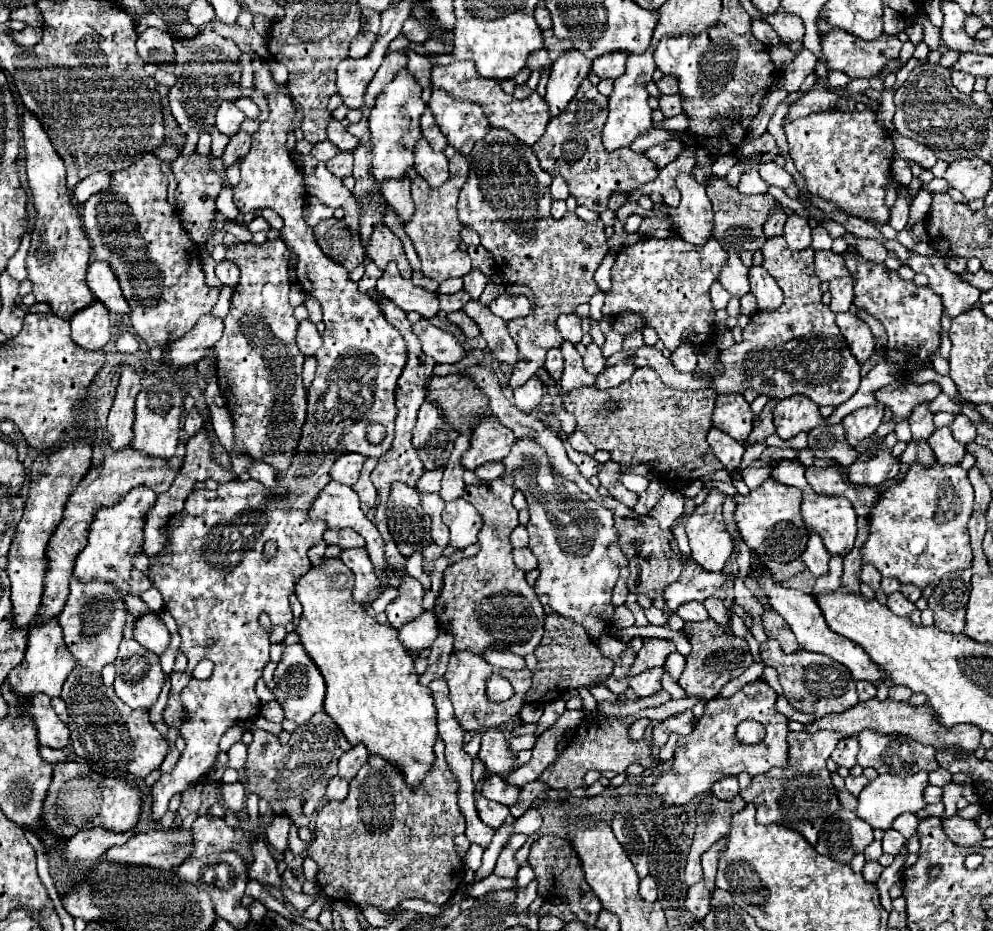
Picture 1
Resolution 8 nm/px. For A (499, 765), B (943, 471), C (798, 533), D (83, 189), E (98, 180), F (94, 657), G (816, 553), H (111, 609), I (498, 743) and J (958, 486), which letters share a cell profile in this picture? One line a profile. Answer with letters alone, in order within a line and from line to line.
A I
B J
C
D E
F H
G

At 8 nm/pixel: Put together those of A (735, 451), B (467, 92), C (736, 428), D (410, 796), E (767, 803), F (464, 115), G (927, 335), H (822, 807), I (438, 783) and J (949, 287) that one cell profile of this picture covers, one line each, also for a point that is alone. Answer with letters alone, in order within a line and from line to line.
A
B
C
D I
E H
F
G
J

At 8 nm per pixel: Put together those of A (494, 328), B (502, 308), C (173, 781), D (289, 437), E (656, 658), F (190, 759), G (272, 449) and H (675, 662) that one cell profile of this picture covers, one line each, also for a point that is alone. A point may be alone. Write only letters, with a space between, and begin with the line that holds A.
A
B
C F
D G
E
H

